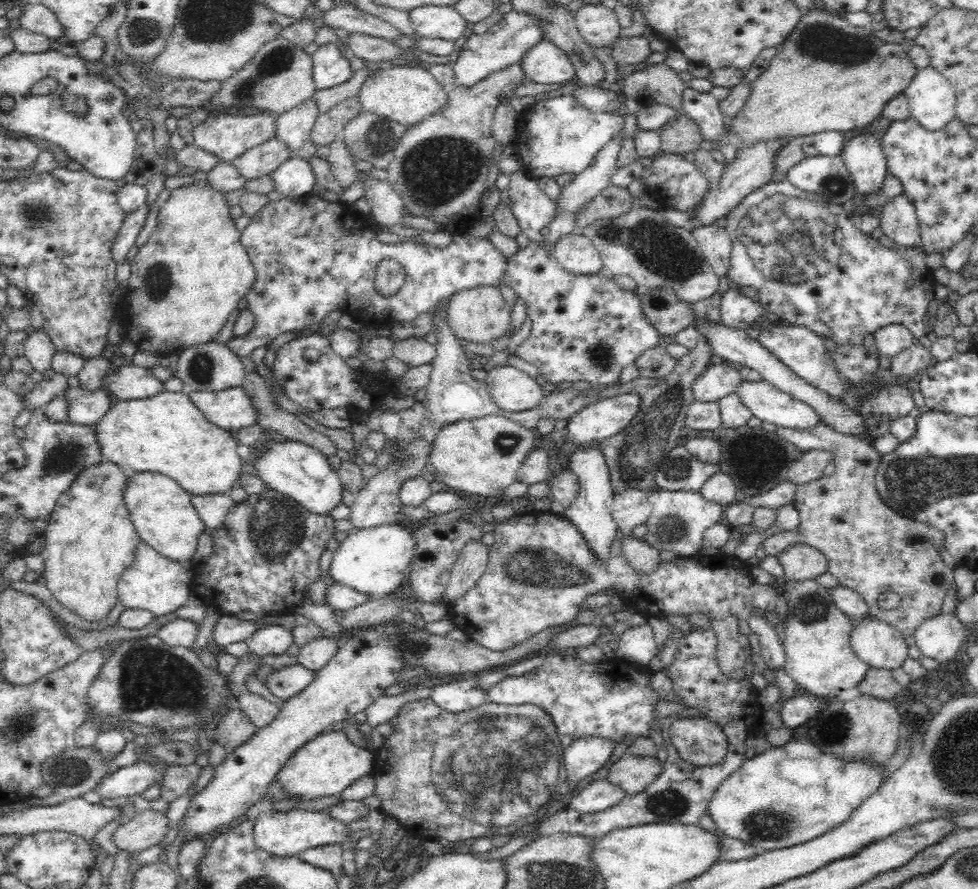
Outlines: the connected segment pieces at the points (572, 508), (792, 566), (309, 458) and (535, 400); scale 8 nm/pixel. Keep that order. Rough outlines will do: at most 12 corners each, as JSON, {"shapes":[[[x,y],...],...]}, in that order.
{"shapes":[[[604,453],[569,454],[579,492],[563,512],[599,562],[610,556],[618,527],[616,492]],[[807,544],[777,556],[788,580],[827,572],[826,557]],[[272,443],[255,474],[314,514],[342,502],[328,457],[304,443]],[[510,364],[489,365],[494,404],[530,410],[544,397],[535,378]]]}

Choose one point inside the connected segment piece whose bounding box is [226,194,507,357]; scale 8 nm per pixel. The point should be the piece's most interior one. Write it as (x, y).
(311, 256)

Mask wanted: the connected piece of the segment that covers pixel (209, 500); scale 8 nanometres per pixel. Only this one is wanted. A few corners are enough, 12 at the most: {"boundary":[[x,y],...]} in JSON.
{"boundary":[[230,494],[192,495],[206,528],[215,529],[234,506]]}

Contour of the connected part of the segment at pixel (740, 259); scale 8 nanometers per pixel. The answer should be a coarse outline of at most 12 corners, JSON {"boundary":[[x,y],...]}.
{"boundary":[[788,180],[721,222],[727,277],[836,344],[927,335],[928,253]]}

